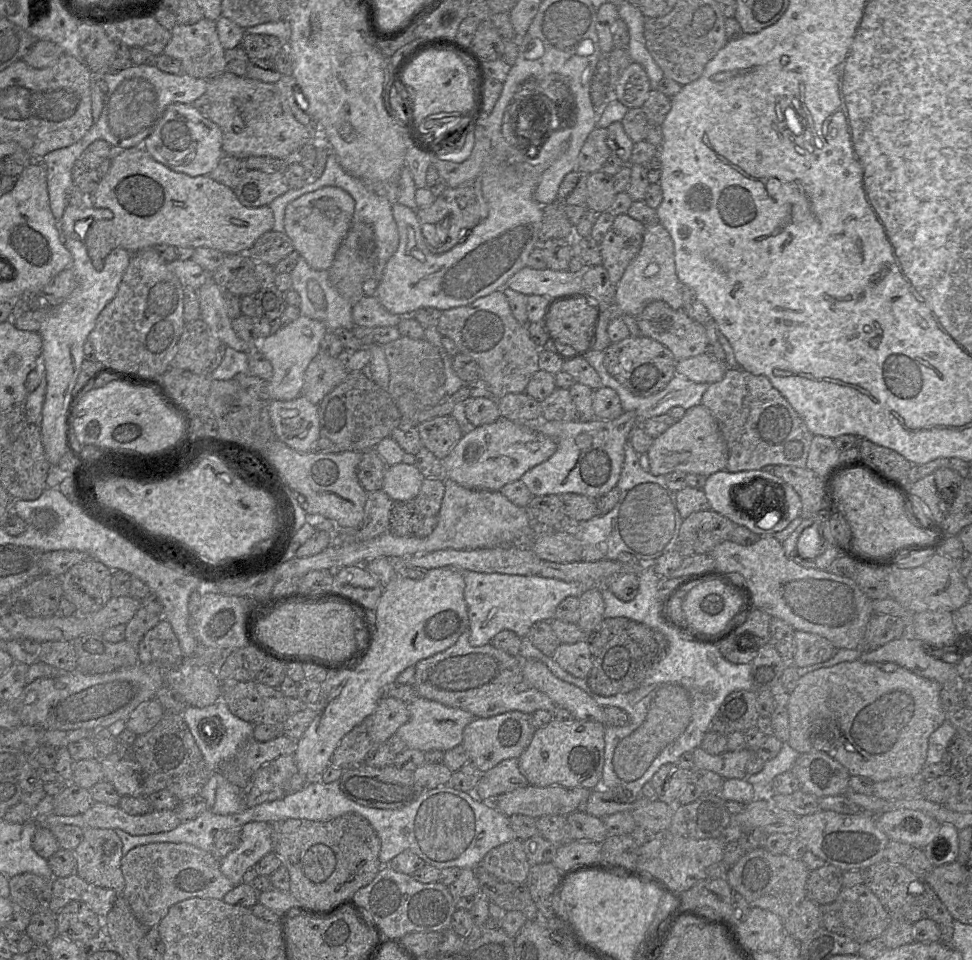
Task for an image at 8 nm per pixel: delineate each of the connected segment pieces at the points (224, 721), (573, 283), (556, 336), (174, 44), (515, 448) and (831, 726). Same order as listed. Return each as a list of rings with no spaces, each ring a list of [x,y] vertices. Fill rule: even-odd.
[[[222,695],[212,705],[203,708],[187,706],[181,714],[206,763],[209,765],[211,773],[215,772],[223,761],[233,756],[248,739],[252,738],[252,733],[254,731],[254,724],[241,720],[230,712]],[[205,719],[213,719],[219,722],[217,723],[220,728],[218,735],[213,736],[213,734],[209,735],[207,733],[207,725],[209,725],[209,722],[203,725]]]
[[[528,266],[516,272],[506,286],[525,295],[543,295],[550,299],[585,293],[582,291],[581,273]]]
[[[582,298],[561,300],[553,304],[543,323],[550,339],[584,352],[594,341],[597,312]]]
[[[205,17],[192,25],[177,23],[171,30],[171,39],[163,54],[179,60],[184,73],[194,78],[209,80],[226,72],[225,49],[219,40],[216,21]]]
[[[505,418],[465,430],[461,439],[442,460],[446,479],[451,479],[467,489],[500,491],[509,483],[520,480],[525,472],[548,460],[557,450],[556,443],[549,437],[537,432],[527,424]]]
[[[859,659],[840,662],[831,667],[823,667],[808,672],[800,676],[797,686],[790,693],[786,706],[789,719],[789,739],[787,743],[799,754],[808,753],[814,749],[812,738],[816,737],[818,733],[824,733],[823,742],[830,743],[828,737],[832,737],[832,749],[828,754],[844,766],[851,776],[864,776],[874,783],[899,777],[919,776],[925,766],[929,737],[946,721],[946,713],[939,699],[940,686],[933,680],[918,676],[895,664],[864,663]]]

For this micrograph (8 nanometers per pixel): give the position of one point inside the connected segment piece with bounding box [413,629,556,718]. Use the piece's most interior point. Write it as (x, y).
(486, 681)

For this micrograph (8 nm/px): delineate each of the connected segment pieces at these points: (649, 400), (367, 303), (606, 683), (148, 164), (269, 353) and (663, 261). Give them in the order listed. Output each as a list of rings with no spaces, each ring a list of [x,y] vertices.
[[[591,350],[587,356],[587,362],[596,370],[598,373],[602,385],[613,389],[620,398],[621,405],[624,412],[634,412],[637,418],[637,425],[644,423],[646,420],[657,417],[660,415],[668,414],[668,412],[674,407],[682,407],[684,410],[688,410],[694,406],[701,404],[701,399],[704,392],[709,387],[707,383],[695,383],[687,378],[676,375],[668,385],[661,390],[660,392],[648,396],[648,397],[639,397],[635,396],[624,387],[622,387],[605,369],[603,360],[604,360],[604,351],[594,351]]]
[[[363,296],[352,306],[352,318],[355,326],[376,328],[380,326],[398,326],[403,316],[392,314],[376,296]]]
[[[627,618],[603,619],[587,636],[592,668],[585,679],[589,689],[601,697],[627,694],[637,689],[652,673],[667,652],[664,633],[648,625]]]
[[[142,146],[124,149],[115,155],[107,174],[88,197],[89,203],[95,208],[106,208],[113,213],[113,218],[109,220],[93,221],[85,235],[88,255],[97,270],[103,268],[106,257],[115,248],[123,248],[133,254],[164,244],[194,249],[211,248],[225,255],[247,253],[262,235],[273,230],[274,225],[274,215],[269,206],[246,207],[233,189],[210,176],[189,176],[175,172],[156,161]]]
[[[301,315],[283,329],[260,341],[259,350],[273,367],[272,377],[267,381],[269,400],[292,400],[301,394],[305,371],[319,353],[321,341],[327,332],[328,329],[321,321]]]
[[[660,222],[646,224],[641,248],[616,285],[616,302],[620,310],[623,314],[636,317],[650,302],[656,300],[665,302],[673,309],[683,309],[683,285],[676,273],[670,234]]]

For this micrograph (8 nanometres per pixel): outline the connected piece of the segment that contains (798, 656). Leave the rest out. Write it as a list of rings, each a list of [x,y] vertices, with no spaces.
[[[795,630],[794,641],[795,654],[789,663],[796,667],[827,661],[838,650],[828,639],[810,632]]]

